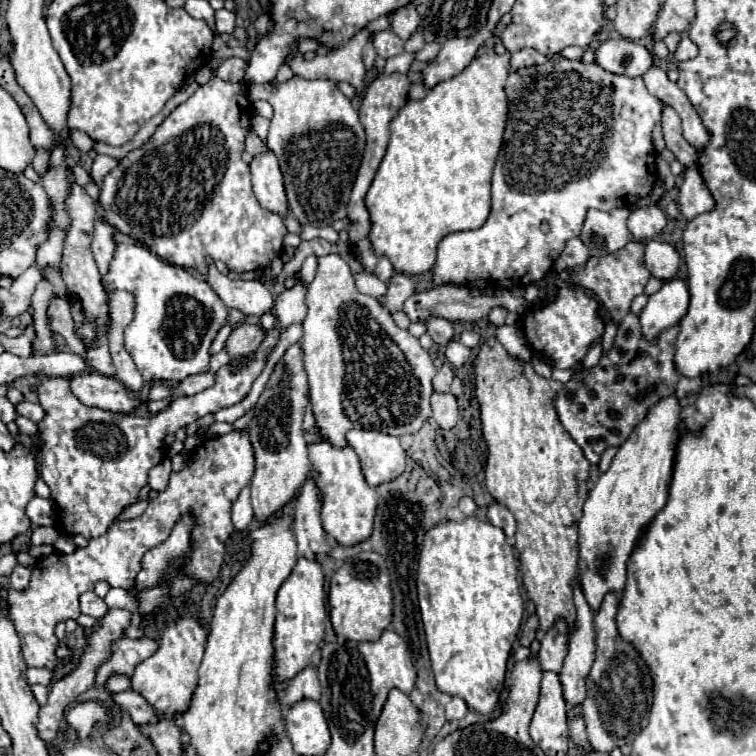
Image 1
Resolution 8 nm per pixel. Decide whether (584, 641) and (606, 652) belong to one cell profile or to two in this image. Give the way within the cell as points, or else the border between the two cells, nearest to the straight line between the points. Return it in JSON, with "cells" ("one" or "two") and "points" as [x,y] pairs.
{"cells":"two","points":[[580,708],[587,696],[586,680],[595,658],[594,612]]}

